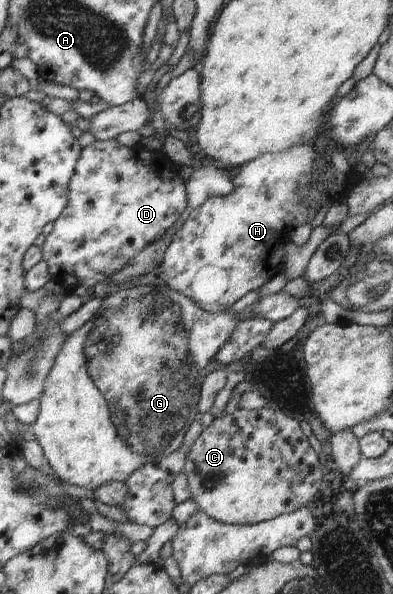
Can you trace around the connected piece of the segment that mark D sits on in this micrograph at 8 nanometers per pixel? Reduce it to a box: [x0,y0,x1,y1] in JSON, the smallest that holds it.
[42,140,187,292]

